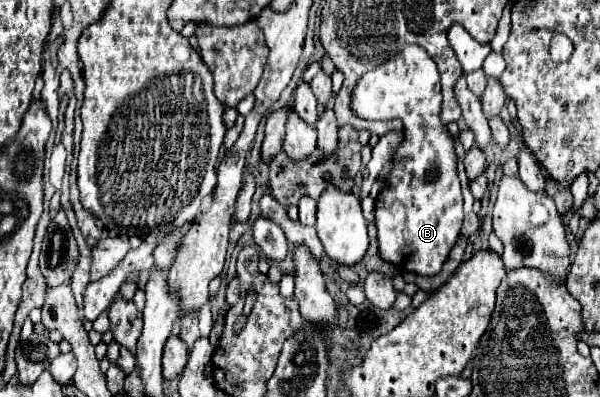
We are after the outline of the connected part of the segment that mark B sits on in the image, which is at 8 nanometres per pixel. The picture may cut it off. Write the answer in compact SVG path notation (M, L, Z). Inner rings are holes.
M405 46L385 64L365 72L351 92L351 110L365 120L403 120L403 142L375 202L379 256L419 276L439 274L463 224L463 194L453 136L441 120L441 76L421 46Z

